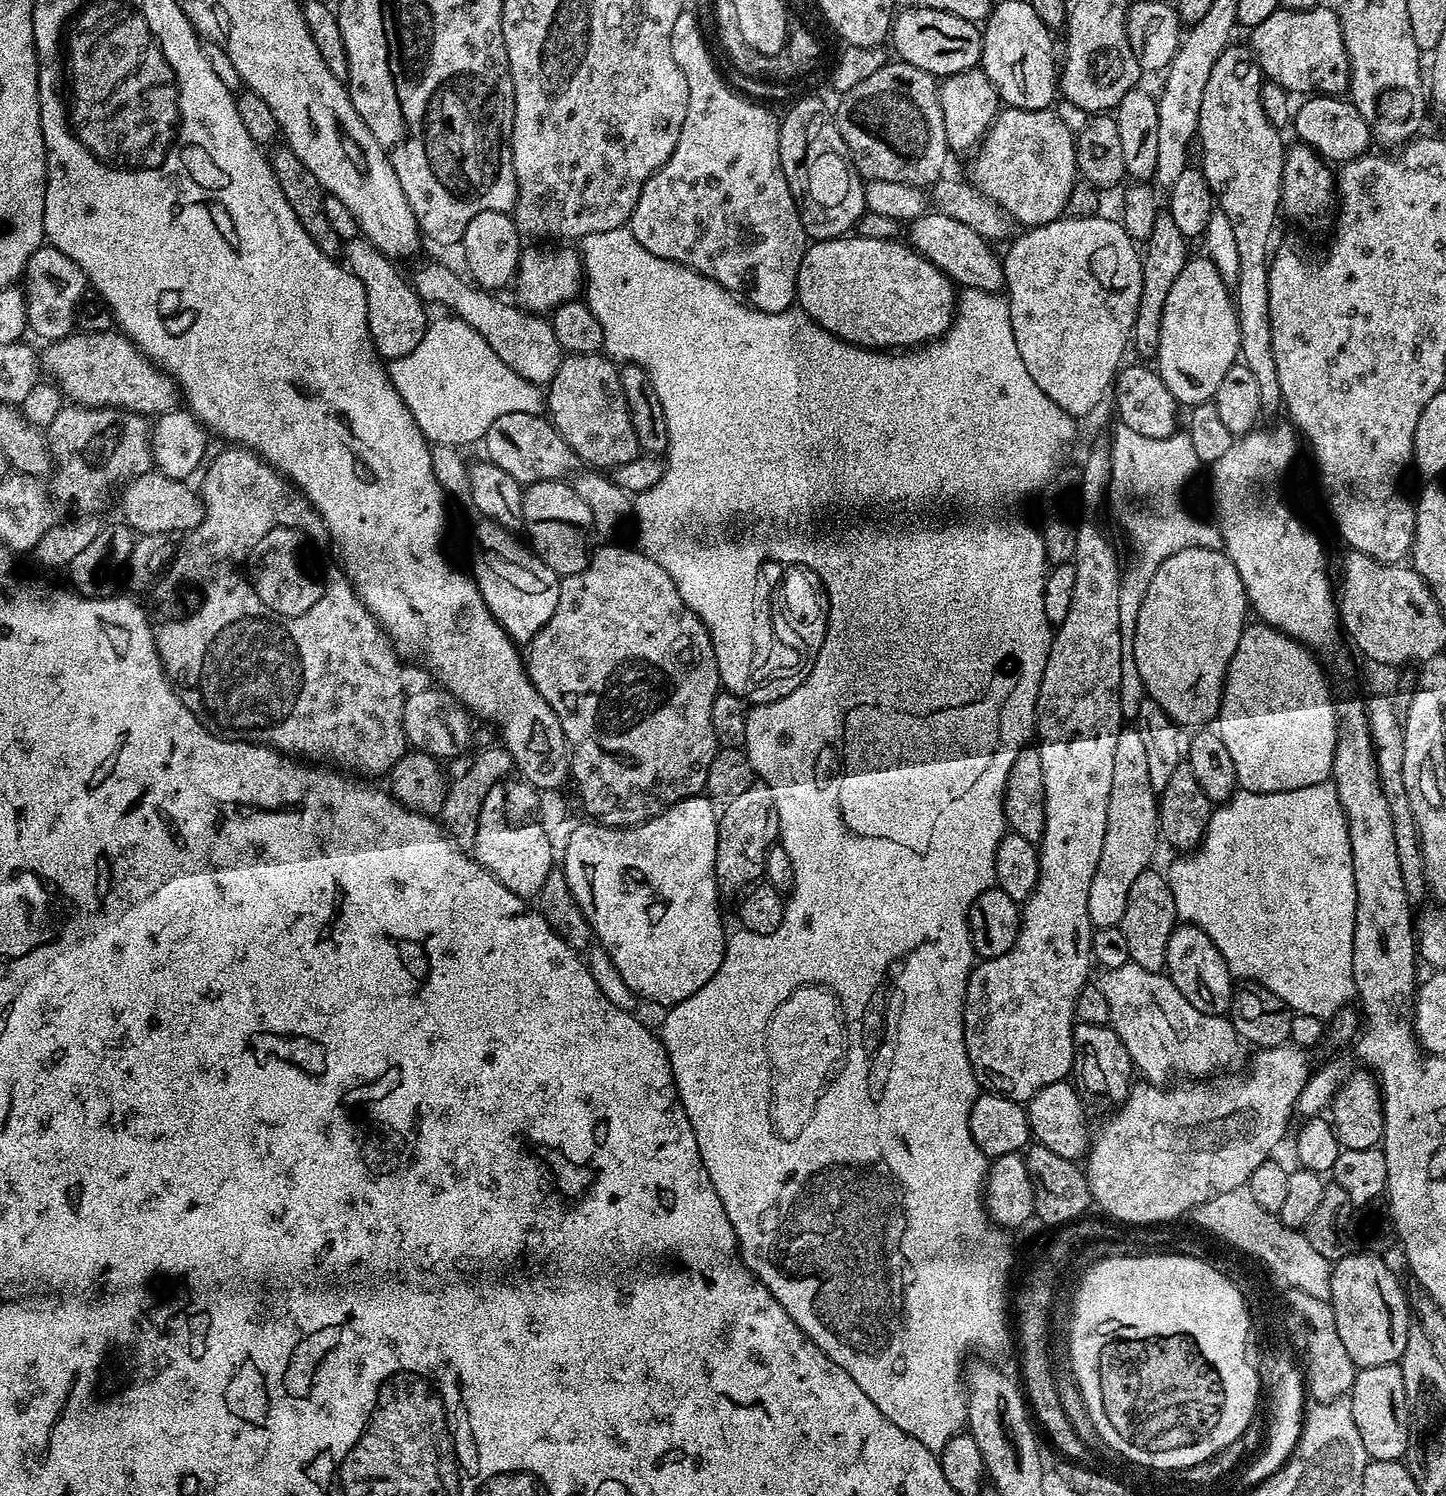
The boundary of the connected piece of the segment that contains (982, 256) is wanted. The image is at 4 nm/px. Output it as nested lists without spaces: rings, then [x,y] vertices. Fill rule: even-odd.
[[[929,210],[923,216],[911,221],[906,228],[907,243],[915,252],[922,254],[922,258],[926,258],[939,272],[944,273],[953,285],[959,286],[961,289],[977,288],[978,290],[986,290],[987,292],[1000,292],[1004,288],[1004,266],[1001,257],[996,256],[996,252],[989,241],[982,238],[982,234],[974,234],[974,230],[970,230],[970,226],[950,218],[946,214]]]

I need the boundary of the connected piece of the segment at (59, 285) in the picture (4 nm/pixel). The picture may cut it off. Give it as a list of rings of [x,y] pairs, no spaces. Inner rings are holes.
[[[42,246],[26,262],[22,277],[22,291],[27,316],[27,331],[43,342],[65,340],[73,335],[80,299],[86,292],[84,272],[57,248]]]

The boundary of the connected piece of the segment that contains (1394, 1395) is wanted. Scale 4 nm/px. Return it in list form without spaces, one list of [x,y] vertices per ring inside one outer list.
[[[1399,1363],[1359,1369],[1352,1383],[1350,1403],[1354,1426],[1358,1426],[1362,1446],[1366,1446],[1369,1458],[1403,1461],[1408,1449],[1408,1407]]]

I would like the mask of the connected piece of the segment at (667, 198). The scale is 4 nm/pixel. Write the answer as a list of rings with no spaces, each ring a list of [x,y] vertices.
[[[692,10],[678,14],[674,21],[670,50],[674,50],[674,62],[678,62],[682,74],[686,74],[686,122],[682,122],[674,154],[642,186],[626,227],[650,254],[676,260],[709,276],[753,308],[784,312],[796,300],[798,266],[802,266],[806,237],[786,174],[780,172],[780,120],[770,109],[763,108],[768,106],[731,87],[722,72],[720,76]]]

